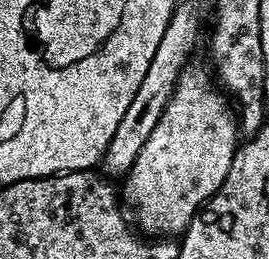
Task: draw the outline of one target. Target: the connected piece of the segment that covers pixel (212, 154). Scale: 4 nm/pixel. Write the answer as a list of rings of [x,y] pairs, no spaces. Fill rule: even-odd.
[[[194,66],[182,70],[161,119],[122,182],[122,198],[131,217],[145,235],[154,238],[174,238],[188,229],[208,199],[216,195],[218,188],[222,188],[226,172],[230,172],[230,164],[238,152],[238,118],[229,99],[218,89],[207,69],[204,71],[202,67]]]

